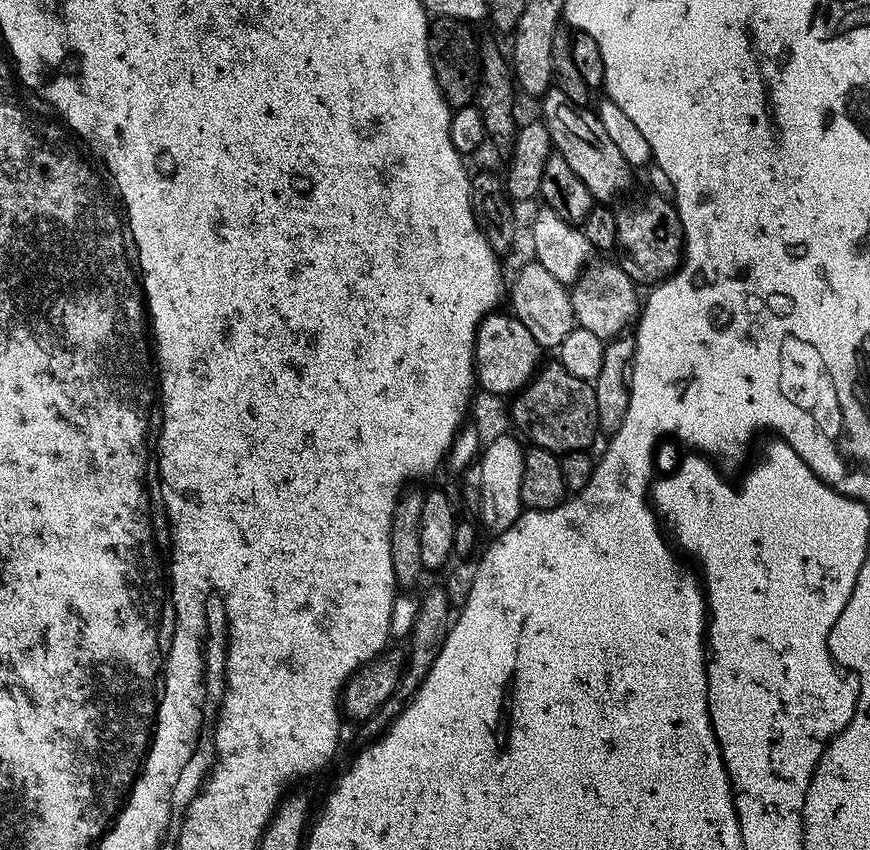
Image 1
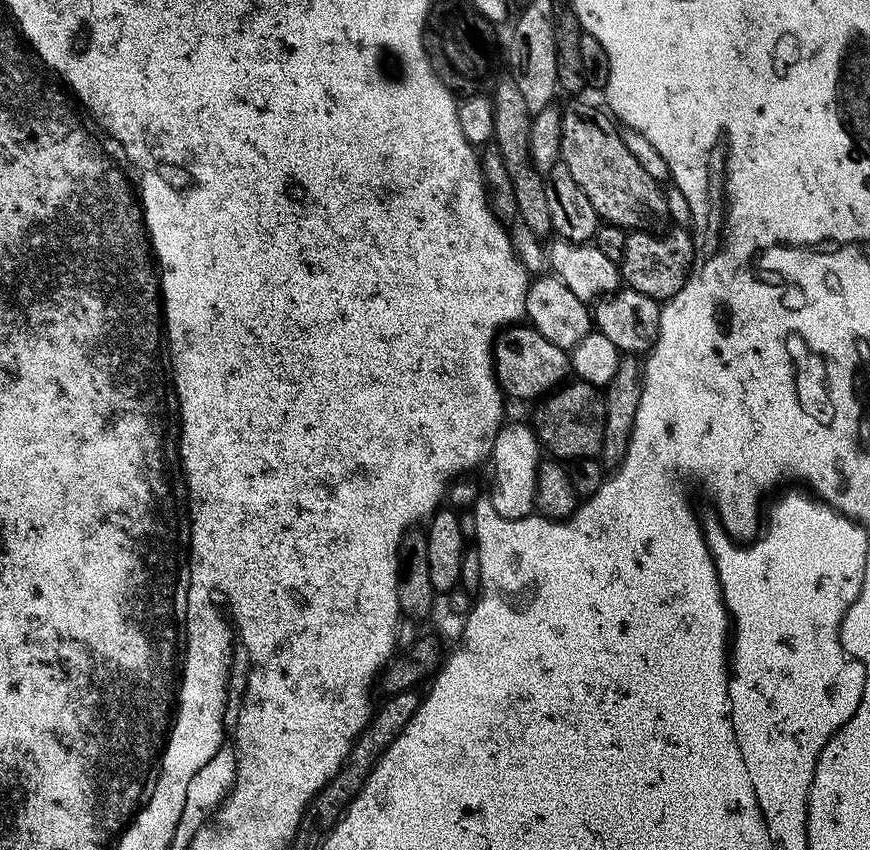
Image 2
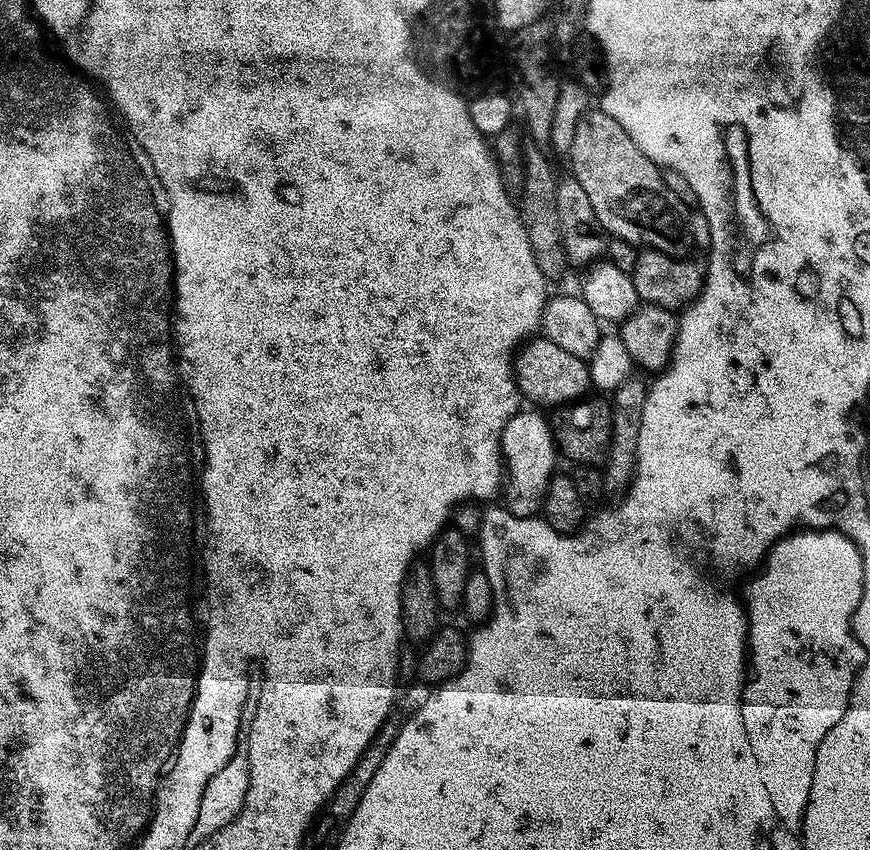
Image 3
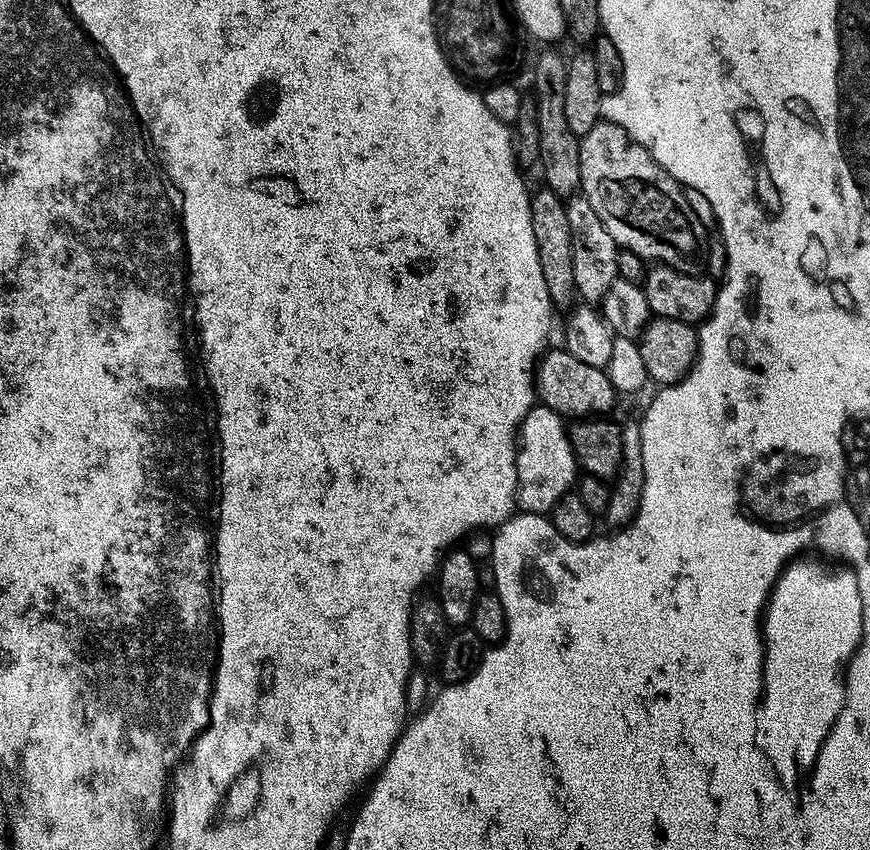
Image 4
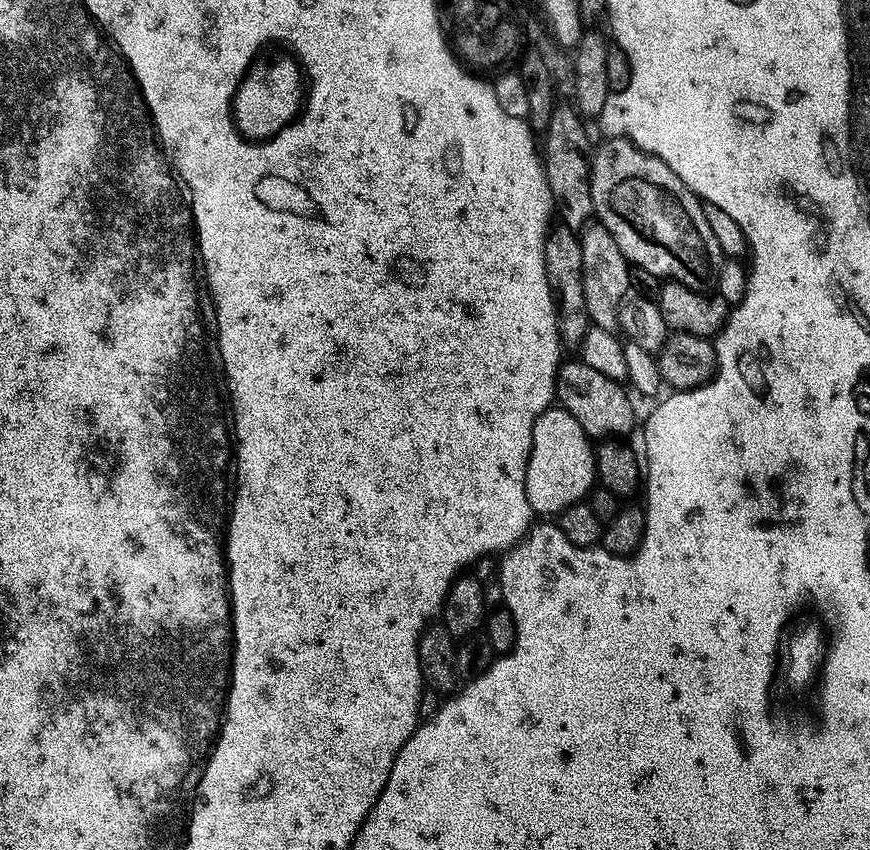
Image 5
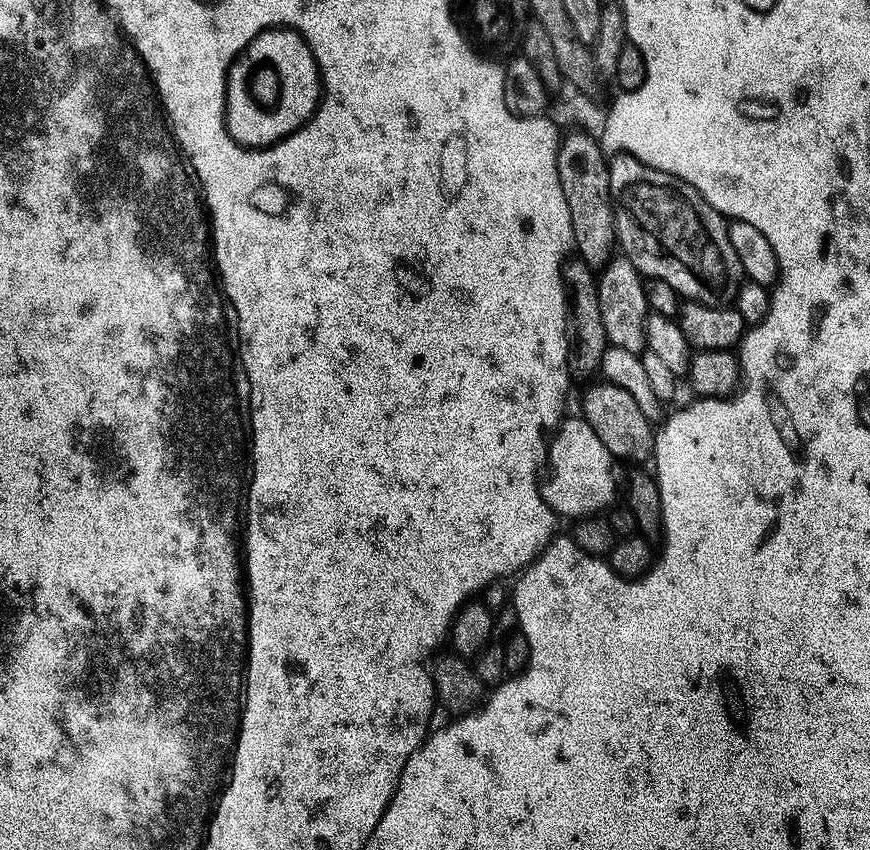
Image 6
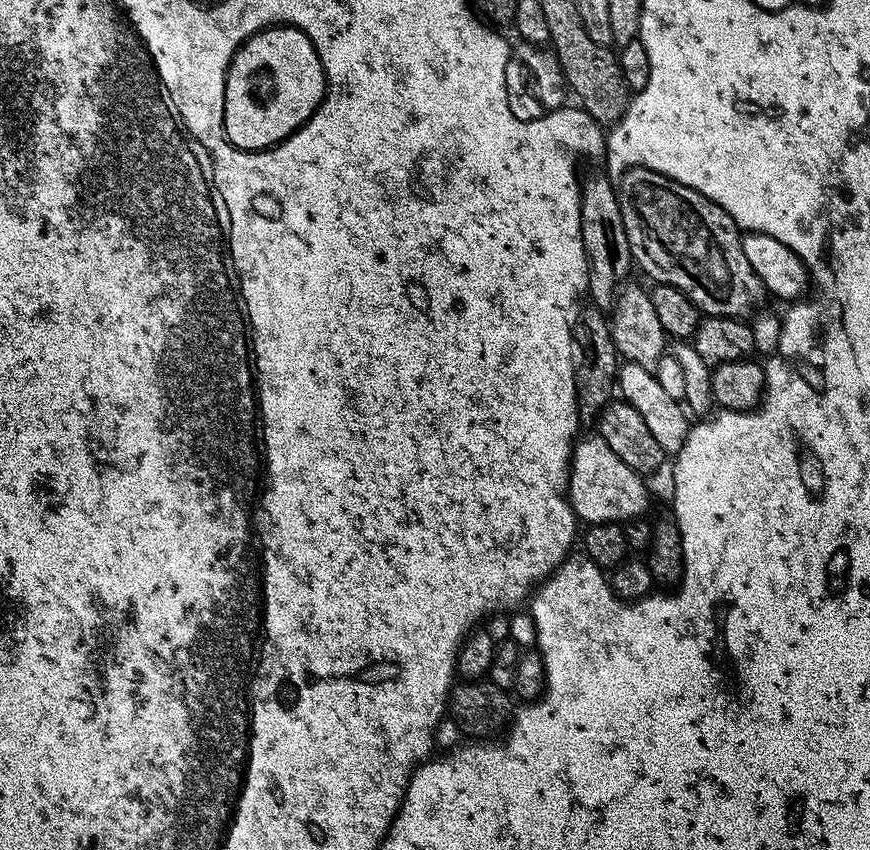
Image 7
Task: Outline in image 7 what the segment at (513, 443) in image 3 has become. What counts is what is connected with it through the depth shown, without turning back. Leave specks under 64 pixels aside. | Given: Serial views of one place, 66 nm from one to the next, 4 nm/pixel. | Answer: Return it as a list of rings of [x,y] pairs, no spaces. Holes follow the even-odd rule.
[[[592,434],[585,438],[577,439],[572,450],[572,463],[568,473],[568,499],[572,502],[572,508],[576,511],[577,521],[585,525],[615,524],[625,522],[636,517],[643,517],[648,508],[648,488],[644,485],[645,477],[634,471],[598,434]]]

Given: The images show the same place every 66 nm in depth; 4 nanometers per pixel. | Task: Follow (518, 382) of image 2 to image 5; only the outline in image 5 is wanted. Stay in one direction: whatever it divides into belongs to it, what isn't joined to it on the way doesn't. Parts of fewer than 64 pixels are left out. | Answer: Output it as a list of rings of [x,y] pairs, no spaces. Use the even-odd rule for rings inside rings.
[[[580,358],[561,363],[560,375],[556,377],[556,400],[578,418],[578,426],[590,438],[624,438],[636,424],[636,412],[632,409],[629,389],[621,381],[608,378],[584,364]]]

